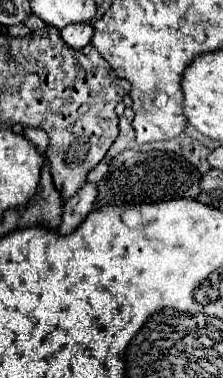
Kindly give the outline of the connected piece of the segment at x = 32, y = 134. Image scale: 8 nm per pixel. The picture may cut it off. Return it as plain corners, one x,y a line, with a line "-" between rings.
27,127
23,133
25,133
25,137
35,145
35,149
45,157
45,149
47,149
47,143
49,143
47,133
41,131
41,129
33,129
33,127

